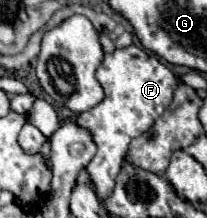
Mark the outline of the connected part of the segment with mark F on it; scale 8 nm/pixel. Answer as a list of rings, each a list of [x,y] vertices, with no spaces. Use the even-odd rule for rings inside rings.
[[[138,45],[116,49],[114,53],[104,53],[104,59],[96,69],[96,79],[104,89],[104,99],[90,111],[80,113],[78,121],[80,125],[88,125],[88,129],[92,129],[98,147],[96,157],[88,163],[86,171],[90,173],[96,185],[98,199],[102,201],[104,197],[108,197],[108,193],[112,193],[116,173],[126,161],[130,141],[146,133],[152,123],[166,111],[178,79],[166,65],[158,61],[158,57],[152,57]]]

